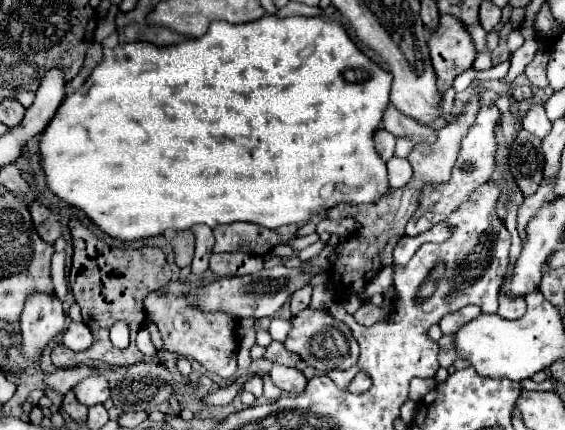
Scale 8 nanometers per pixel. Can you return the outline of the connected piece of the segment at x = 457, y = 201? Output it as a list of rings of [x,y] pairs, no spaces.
[[[489,104],[489,106],[483,106],[477,114],[477,124],[469,130],[469,134],[463,138],[463,144],[461,144],[461,154],[457,158],[457,164],[453,166],[453,174],[451,174],[451,180],[441,184],[441,186],[425,186],[423,188],[423,198],[421,198],[421,204],[417,208],[417,212],[413,214],[413,218],[409,220],[407,224],[407,236],[419,236],[427,230],[431,230],[435,224],[443,222],[445,218],[449,218],[449,214],[453,210],[457,210],[467,198],[471,192],[475,192],[481,184],[485,184],[493,170],[495,170],[495,150],[497,150],[497,136],[495,136],[495,130],[497,130],[497,124],[501,122],[501,112],[495,104]]]

